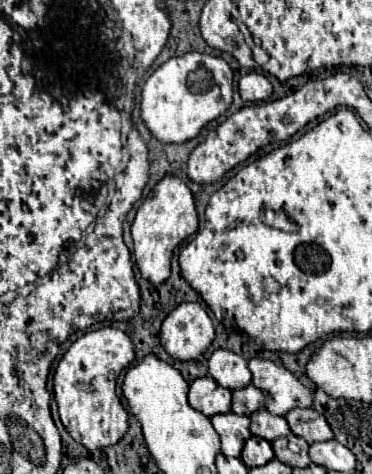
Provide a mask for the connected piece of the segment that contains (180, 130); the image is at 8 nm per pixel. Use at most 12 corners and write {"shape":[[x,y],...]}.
{"shape":[[221,56],[163,62],[141,92],[159,142],[187,142],[233,102]]}

